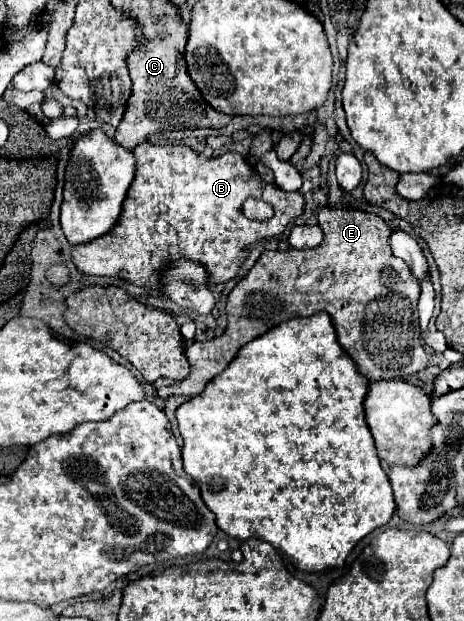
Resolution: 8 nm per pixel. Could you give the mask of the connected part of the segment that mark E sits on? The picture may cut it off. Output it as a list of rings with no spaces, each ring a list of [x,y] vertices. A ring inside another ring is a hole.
[[[328,206],[318,210],[318,222],[324,230],[324,240],[318,248],[262,252],[250,272],[228,294],[228,326],[224,334],[206,342],[194,342],[186,350],[190,374],[174,386],[160,388],[160,398],[198,396],[204,386],[234,360],[246,342],[280,322],[312,316],[322,310],[330,314],[340,346],[370,380],[408,378],[428,366],[418,324],[420,284],[408,264],[390,252],[392,230],[388,224],[380,216],[364,210],[354,212]]]

